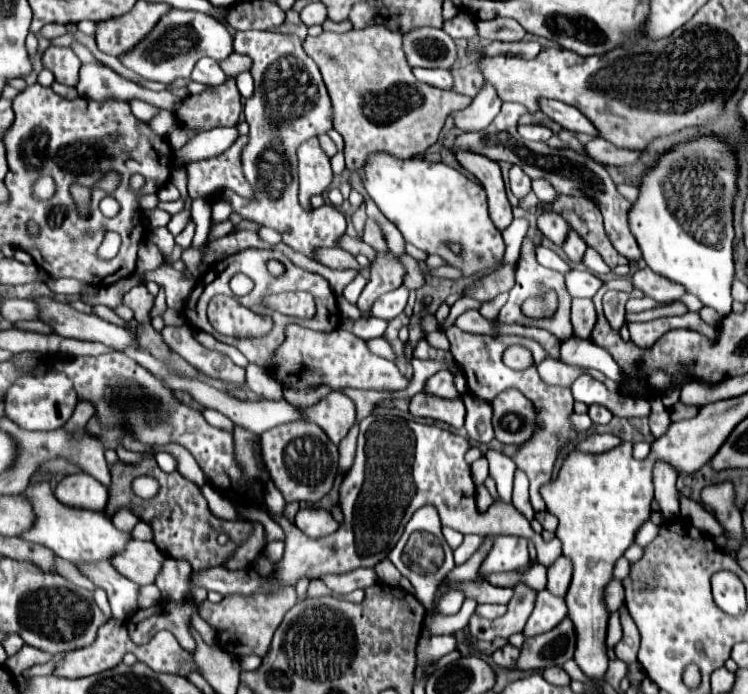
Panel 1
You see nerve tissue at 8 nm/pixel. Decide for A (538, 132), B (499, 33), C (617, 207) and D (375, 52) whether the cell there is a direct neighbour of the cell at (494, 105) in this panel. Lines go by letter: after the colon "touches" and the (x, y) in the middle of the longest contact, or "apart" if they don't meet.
A: apart
B: apart
C: touches (482, 129)
D: touches (464, 108)

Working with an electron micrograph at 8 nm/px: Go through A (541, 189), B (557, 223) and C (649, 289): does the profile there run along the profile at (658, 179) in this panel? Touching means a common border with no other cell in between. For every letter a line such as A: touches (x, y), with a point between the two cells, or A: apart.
A: apart
B: apart
C: touches (664, 277)

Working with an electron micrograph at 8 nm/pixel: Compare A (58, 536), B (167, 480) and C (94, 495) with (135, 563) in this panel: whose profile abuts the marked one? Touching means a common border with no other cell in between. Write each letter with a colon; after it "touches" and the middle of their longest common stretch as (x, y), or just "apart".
A: touches (122, 551)
B: touches (158, 548)
C: apart

